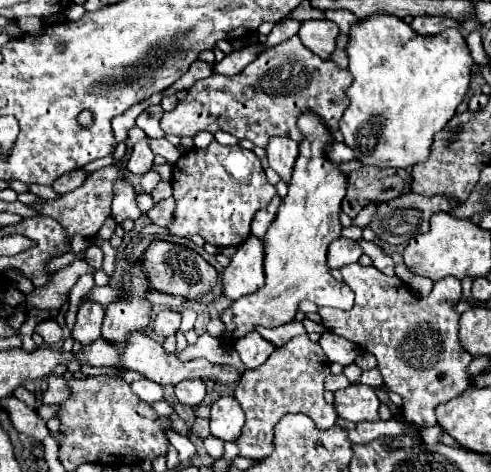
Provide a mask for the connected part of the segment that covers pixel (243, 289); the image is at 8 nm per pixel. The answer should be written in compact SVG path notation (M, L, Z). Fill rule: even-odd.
M250 235L224 269L224 297L236 301L264 285L264 241Z

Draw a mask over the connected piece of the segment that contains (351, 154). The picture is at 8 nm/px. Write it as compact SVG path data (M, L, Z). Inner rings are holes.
M334 141L332 149L328 151L328 157L336 163L346 163L346 161L354 161L356 159L356 151L352 151L352 147L348 147L346 143L338 143Z

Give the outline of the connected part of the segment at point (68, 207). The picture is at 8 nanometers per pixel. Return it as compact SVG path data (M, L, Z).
M108 165L108 167L102 167L102 169L94 171L94 173L90 173L90 175L86 177L86 181L84 181L80 187L76 187L74 191L64 193L64 195L60 195L58 199L48 199L48 201L46 201L46 199L40 199L38 203L34 203L34 205L30 205L30 207L34 207L34 209L38 211L38 215L56 219L56 221L62 225L62 229L66 231L68 241L70 241L74 235L78 235L78 233L80 233L82 237L86 237L86 239L94 239L96 233L98 233L98 229L102 227L102 223L110 217L110 205L112 205L112 199L114 199L114 181L116 181L120 175L124 175L124 181L126 181L128 185L132 185L132 187L140 185L146 193L152 193L154 187L156 187L158 181L160 181L160 177L156 175L156 171L148 171L146 175L134 175L134 173L130 173L126 167Z

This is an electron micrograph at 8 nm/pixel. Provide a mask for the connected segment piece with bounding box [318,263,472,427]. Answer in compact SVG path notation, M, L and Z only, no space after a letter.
M352 263L342 267L340 273L344 283L356 293L356 303L350 311L320 307L318 313L324 325L344 339L358 343L364 351L376 355L384 385L404 399L402 413L406 421L420 427L436 425L434 409L468 387L466 369L472 357L464 351L464 347L460 347L460 315L454 311L454 305L462 295L460 279L448 275L434 283L428 297L420 299L412 295L408 285L400 283L400 279L388 277L376 267Z

